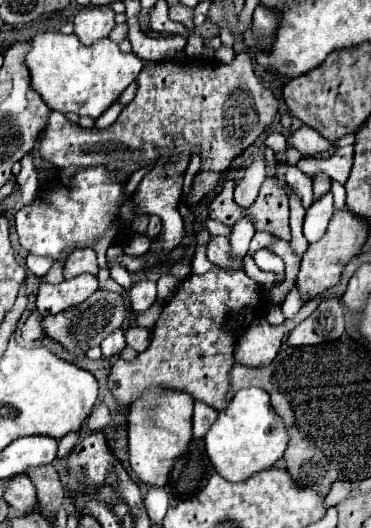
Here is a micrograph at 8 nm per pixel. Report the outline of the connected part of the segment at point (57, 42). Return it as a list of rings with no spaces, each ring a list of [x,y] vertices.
[[[43,32],[43,34],[35,36],[31,44],[33,44],[33,48],[25,60],[27,68],[31,72],[31,86],[33,86],[33,90],[39,92],[39,96],[51,110],[57,110],[61,114],[75,112],[79,116],[99,118],[107,108],[111,108],[119,100],[121,92],[131,82],[135,82],[135,78],[139,76],[139,72],[143,68],[141,58],[137,58],[133,52],[131,54],[121,52],[119,46],[115,42],[111,42],[109,38],[93,44],[93,46],[83,46],[75,34],[67,36],[67,34],[59,34],[59,32]]]

